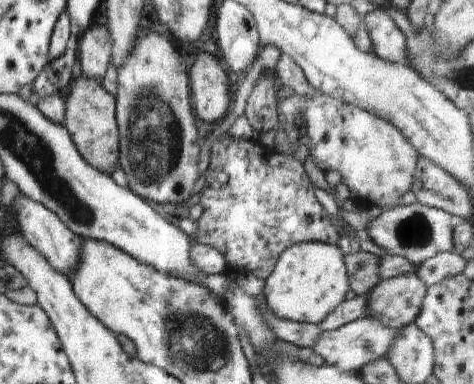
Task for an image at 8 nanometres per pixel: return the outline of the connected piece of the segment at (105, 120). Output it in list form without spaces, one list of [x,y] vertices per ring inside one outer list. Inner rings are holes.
[[[81,75],[75,78],[65,100],[62,125],[71,134],[77,151],[95,169],[111,175],[118,165],[118,127],[116,122],[115,96],[107,93],[102,82]]]

